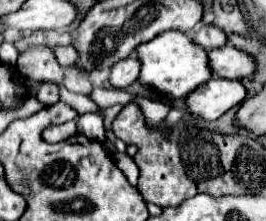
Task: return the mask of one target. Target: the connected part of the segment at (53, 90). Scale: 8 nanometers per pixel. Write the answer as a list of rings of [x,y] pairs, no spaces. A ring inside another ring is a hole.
[[[43,83],[41,91],[37,93],[37,101],[43,101],[43,105],[53,105],[59,101],[57,97],[57,87],[53,83]]]

